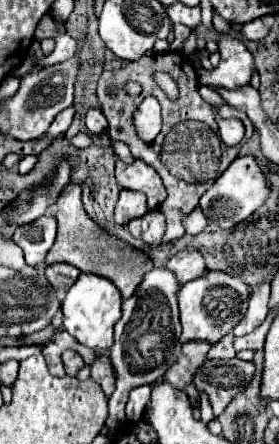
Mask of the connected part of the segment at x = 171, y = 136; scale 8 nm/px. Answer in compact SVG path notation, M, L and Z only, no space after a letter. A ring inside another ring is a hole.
M157 53L153 57L141 57L141 61L127 63L121 69L103 71L97 85L97 97L101 103L101 111L109 121L109 137L113 141L123 141L135 159L143 159L147 165L155 167L167 187L167 199L161 203L161 213L165 213L169 225L165 231L165 243L179 239L185 235L183 215L189 215L197 205L201 195L215 183L215 179L229 167L229 163L237 157L241 145L227 147L219 139L219 129L215 121L215 109L199 95L199 81L193 67L191 57L183 53ZM155 73L167 73L179 87L177 101L171 101L165 91L155 83ZM123 81L139 81L143 85L141 97L129 97L123 91ZM109 87L113 87L113 95L109 95ZM153 95L161 105L163 129L153 143L145 143L137 137L135 127L131 123L131 113L139 107L141 99Z

